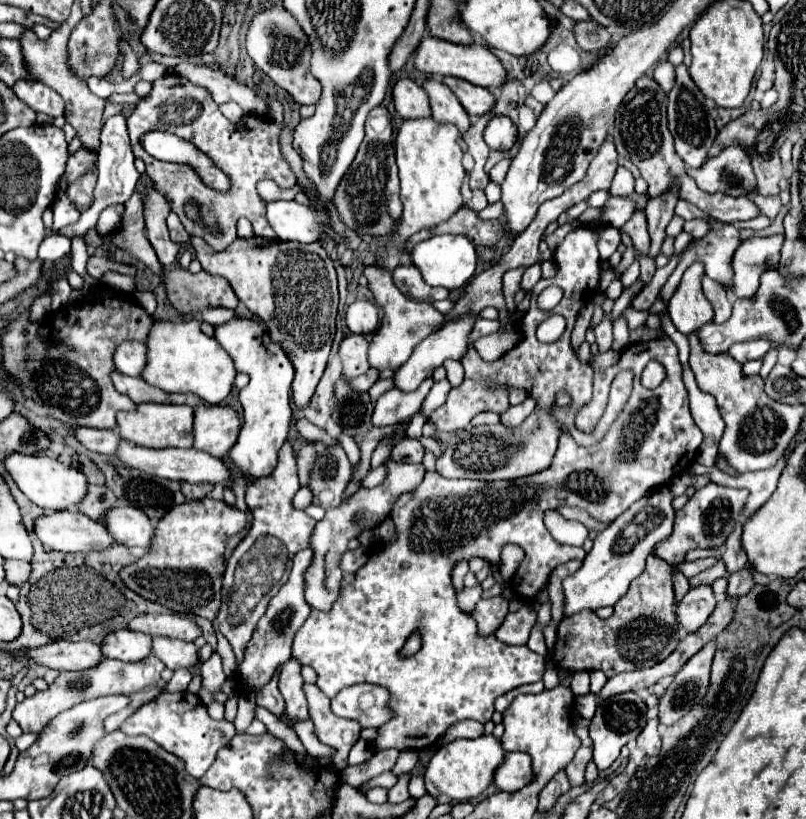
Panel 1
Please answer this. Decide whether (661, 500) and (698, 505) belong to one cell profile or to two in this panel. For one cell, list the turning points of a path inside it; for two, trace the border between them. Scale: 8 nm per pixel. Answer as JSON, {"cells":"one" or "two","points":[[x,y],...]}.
{"cells":"two","points":[[653,554],[655,548],[660,543],[666,542],[670,538],[670,535],[673,531],[676,510]]}

